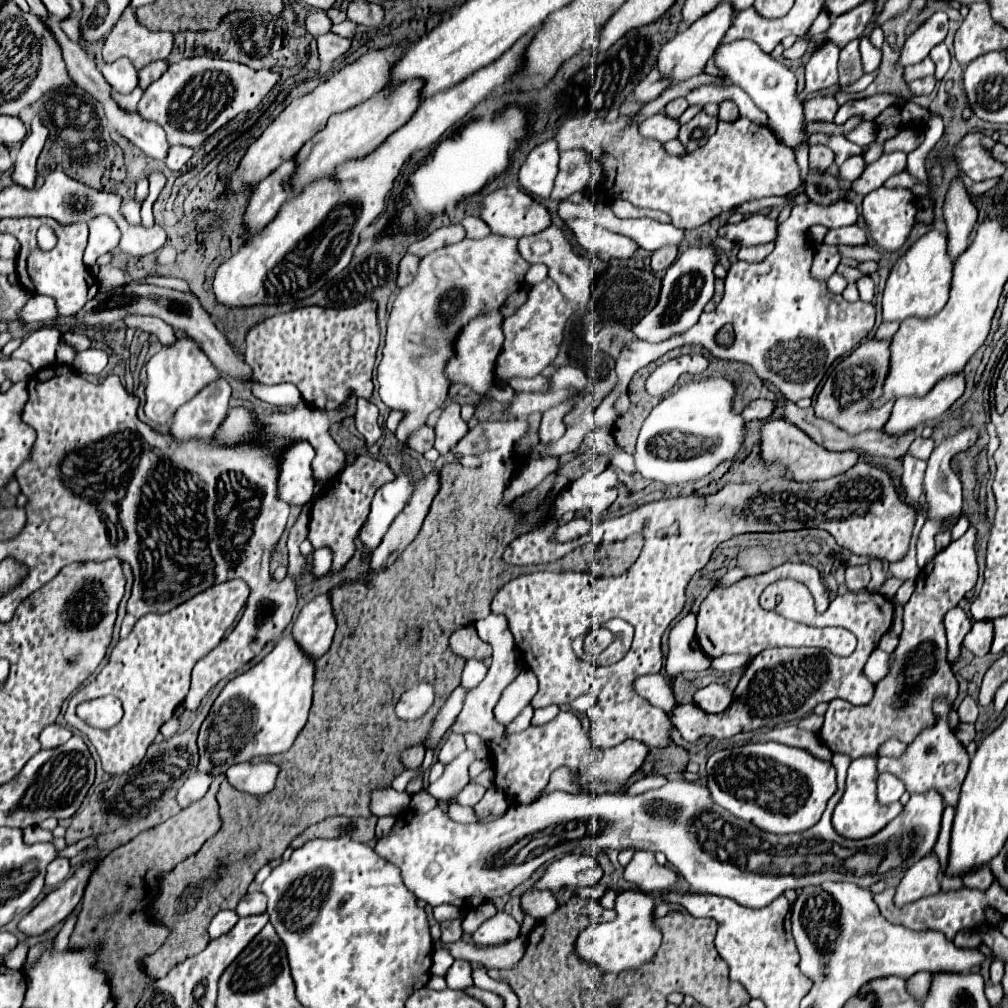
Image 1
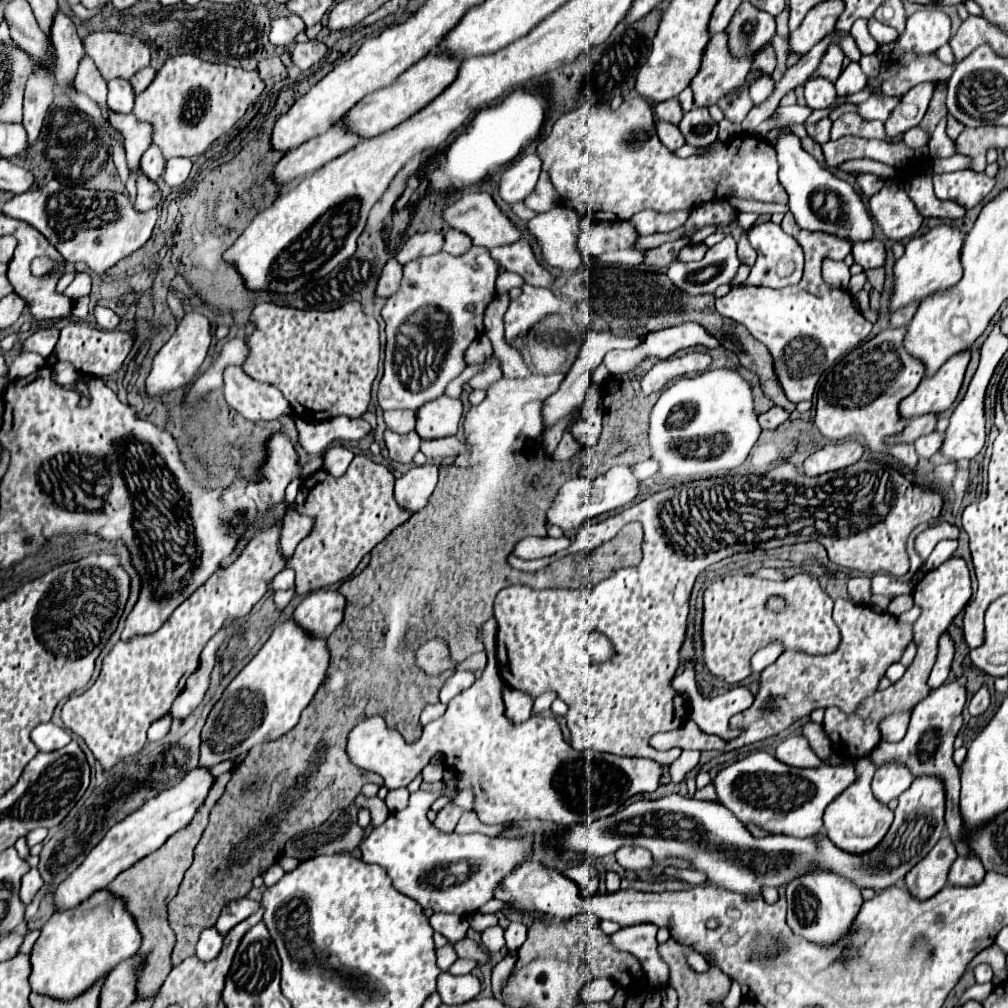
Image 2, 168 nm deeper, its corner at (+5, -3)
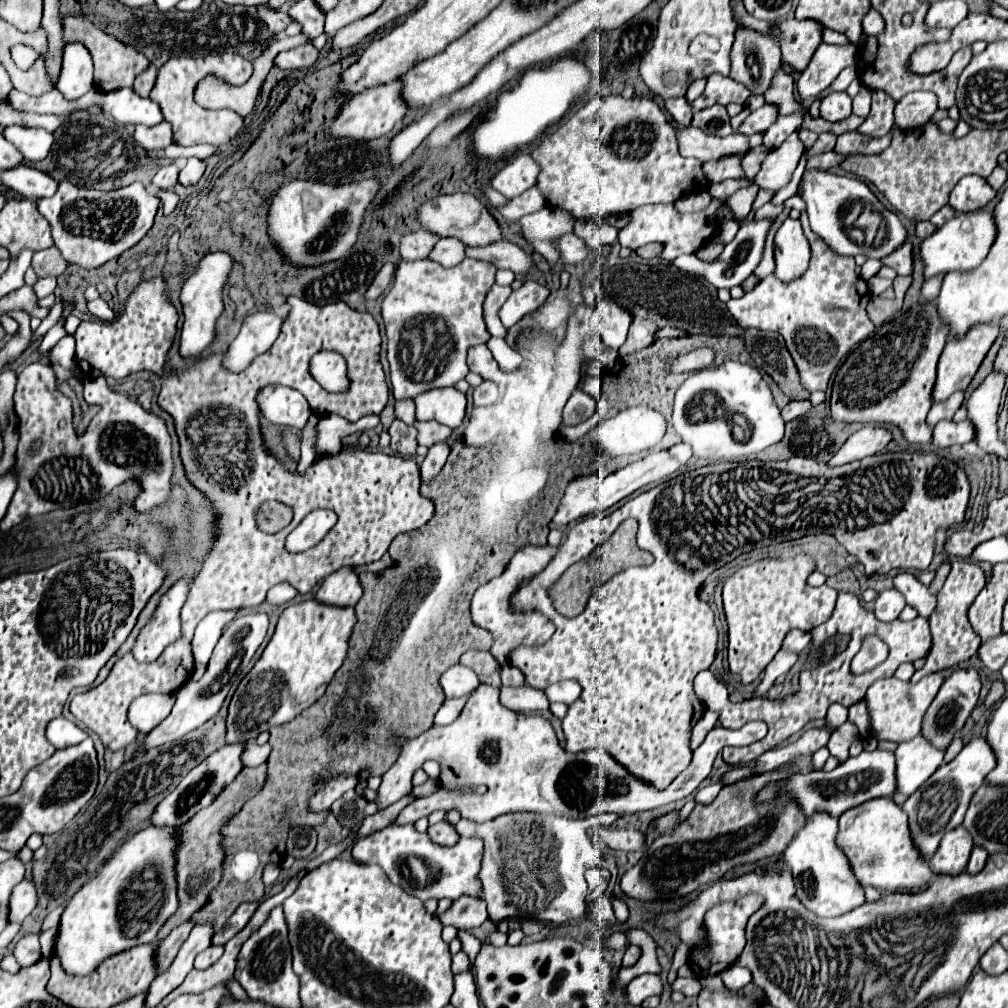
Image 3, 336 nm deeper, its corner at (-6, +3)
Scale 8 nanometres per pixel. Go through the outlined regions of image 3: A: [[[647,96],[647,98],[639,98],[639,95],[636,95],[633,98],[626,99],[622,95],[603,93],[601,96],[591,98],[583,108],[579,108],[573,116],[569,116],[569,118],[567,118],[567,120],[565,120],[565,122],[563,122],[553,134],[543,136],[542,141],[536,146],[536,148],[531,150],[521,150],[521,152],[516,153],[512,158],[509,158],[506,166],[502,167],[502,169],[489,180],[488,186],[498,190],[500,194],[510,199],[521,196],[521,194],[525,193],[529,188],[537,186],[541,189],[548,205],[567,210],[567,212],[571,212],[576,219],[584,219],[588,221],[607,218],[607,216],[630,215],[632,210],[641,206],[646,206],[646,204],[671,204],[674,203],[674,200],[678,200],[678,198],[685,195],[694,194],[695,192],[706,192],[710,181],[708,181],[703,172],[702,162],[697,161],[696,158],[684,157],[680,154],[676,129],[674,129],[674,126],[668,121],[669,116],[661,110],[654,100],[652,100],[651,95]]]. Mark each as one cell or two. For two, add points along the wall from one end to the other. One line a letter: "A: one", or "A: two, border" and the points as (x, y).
A: two, border (529, 150), (530, 156), (540, 167), (536, 177), (536, 185)

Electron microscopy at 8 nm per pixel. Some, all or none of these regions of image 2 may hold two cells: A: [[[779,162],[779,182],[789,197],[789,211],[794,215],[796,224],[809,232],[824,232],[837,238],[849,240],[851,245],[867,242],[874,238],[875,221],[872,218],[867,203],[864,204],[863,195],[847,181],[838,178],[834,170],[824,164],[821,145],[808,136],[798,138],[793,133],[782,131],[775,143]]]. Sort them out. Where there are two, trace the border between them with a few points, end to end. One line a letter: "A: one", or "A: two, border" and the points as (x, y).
A: two, border (801, 139), (800, 145), (818, 162), (823, 164)

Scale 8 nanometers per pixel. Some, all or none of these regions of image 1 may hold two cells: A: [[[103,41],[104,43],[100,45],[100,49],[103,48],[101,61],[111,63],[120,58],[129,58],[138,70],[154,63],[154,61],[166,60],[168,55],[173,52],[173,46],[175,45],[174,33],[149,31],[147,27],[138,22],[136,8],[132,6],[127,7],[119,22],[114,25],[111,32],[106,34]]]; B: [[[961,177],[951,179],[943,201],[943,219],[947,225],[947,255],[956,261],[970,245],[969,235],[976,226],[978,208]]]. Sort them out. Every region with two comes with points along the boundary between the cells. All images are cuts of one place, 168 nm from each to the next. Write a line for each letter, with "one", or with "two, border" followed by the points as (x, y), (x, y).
A: one
B: one

